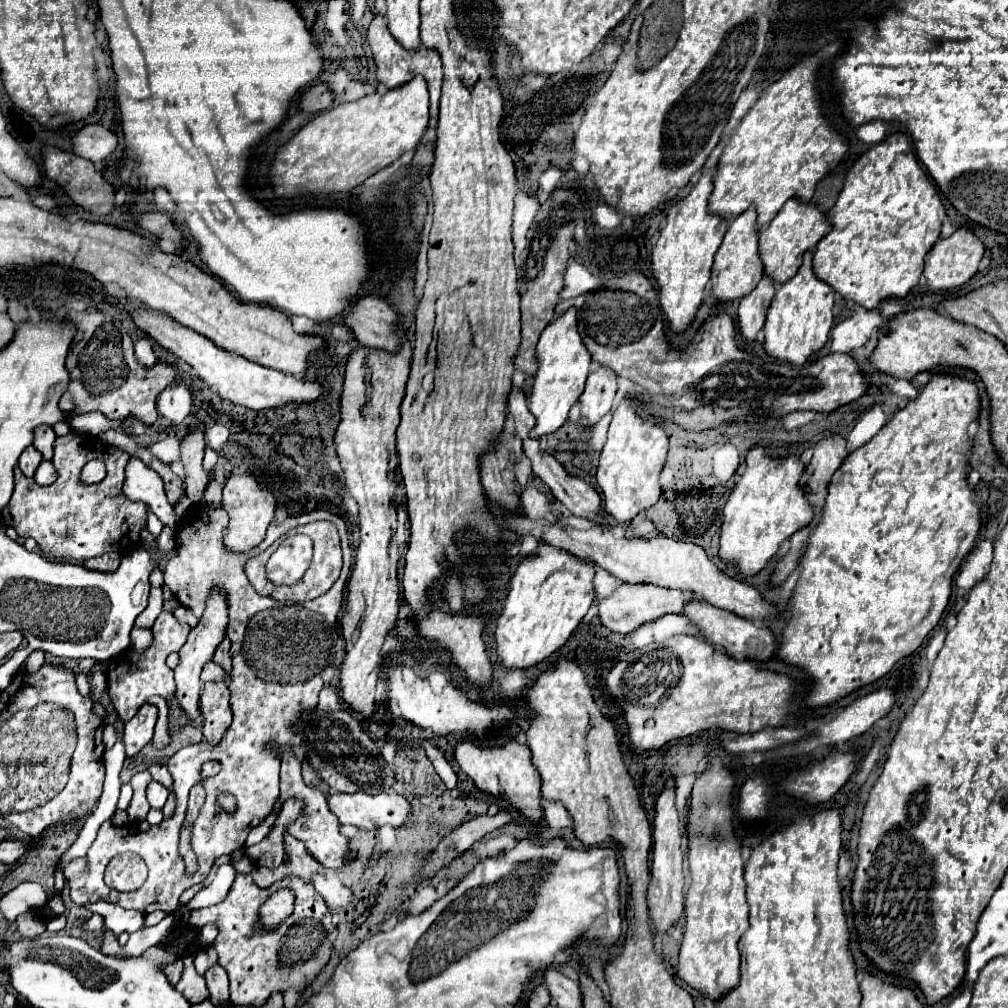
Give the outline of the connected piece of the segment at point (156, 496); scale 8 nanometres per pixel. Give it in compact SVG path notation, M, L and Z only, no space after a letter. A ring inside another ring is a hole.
M138 458L128 460L122 492L128 500L144 500L154 512L160 512L160 520L164 524L172 528L178 526L180 518L174 514L172 504L164 494L162 478L154 470L150 470L142 460Z

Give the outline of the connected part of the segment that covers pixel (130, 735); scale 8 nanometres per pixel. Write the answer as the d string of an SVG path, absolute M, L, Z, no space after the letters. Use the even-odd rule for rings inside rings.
M144 704L132 720L126 722L124 728L124 744L126 744L126 754L134 756L138 754L154 736L154 724L156 724L156 706Z

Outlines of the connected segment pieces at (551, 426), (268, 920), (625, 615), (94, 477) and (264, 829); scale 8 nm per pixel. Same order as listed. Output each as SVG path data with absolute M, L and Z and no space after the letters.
M566 310L558 314L544 330L540 336L540 342L536 346L536 354L540 360L540 368L536 372L536 380L532 386L532 402L530 402L530 412L536 416L536 426L532 428L532 436L540 438L544 434L552 434L558 430L572 408L572 404L580 398L584 390L584 382L590 374L592 366L592 356L586 350L582 336L578 332L578 310Z
M288 888L276 892L266 902L266 906L262 906L262 910L260 910L262 924L264 926L278 926L278 922L282 922L282 918L286 918L290 914L292 904L294 904L294 896L292 896L292 892Z
M622 584L612 596L600 600L598 616L600 616L600 622L604 626L608 626L610 630L620 632L620 634L628 634L646 622L658 620L664 614L670 614L670 612L678 614L680 610L684 610L686 602L692 602L692 600L702 600L702 598L696 594L690 594L690 592L660 588L654 584Z
M92 459L84 466L80 479L86 484L98 483L106 476L106 469L103 460Z
M270 814L262 824L258 824L256 828L252 828L252 830L250 830L248 840L246 840L246 846L254 846L254 844L258 844L258 842L268 834L270 826L274 826L274 816L272 816L272 814Z

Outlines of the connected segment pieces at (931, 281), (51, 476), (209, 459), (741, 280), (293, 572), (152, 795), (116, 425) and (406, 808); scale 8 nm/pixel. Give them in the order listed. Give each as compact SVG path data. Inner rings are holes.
M958 228L952 236L940 238L932 246L932 250L926 254L926 266L924 266L926 284L934 292L954 290L958 286L962 286L964 282L968 282L976 274L982 256L984 256L984 244L974 236L974 232L970 232L968 228Z
M44 460L38 468L36 468L36 474L34 474L34 480L40 484L40 486L48 486L56 480L56 470L54 470L54 464L50 460Z
M206 447L203 459L203 468L207 472L208 476L210 476L212 472L216 472L218 467L217 460L218 460L217 453L213 451L211 448Z
M752 204L748 210L738 214L732 222L730 228L724 236L724 242L720 250L716 252L714 266L712 266L712 278L710 278L710 288L712 294L720 302L730 302L736 298L746 296L754 286L760 282L764 270L762 270L762 258L758 254L758 220L756 220L756 206Z
M296 534L282 540L282 546L270 556L266 564L266 578L274 586L294 586L302 580L312 559L313 544L305 536Z
M152 780L148 784L148 802L150 802L150 806L154 810L162 810L164 804L166 804L166 800L168 800L168 788L164 788L162 784L158 784L158 782Z
M88 412L88 414L74 414L68 420L70 428L78 434L98 436L108 430L122 430L124 420L110 420L108 416L102 416L102 412Z
M332 790L328 794L330 810L342 824L352 824L362 830L376 830L380 826L404 826L412 816L412 804L396 792L382 794L342 794Z

